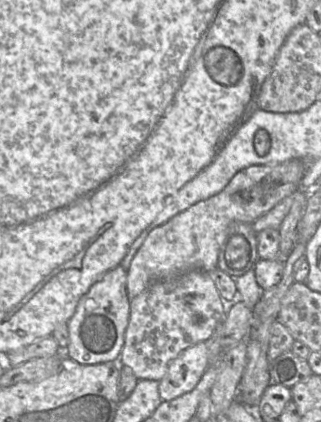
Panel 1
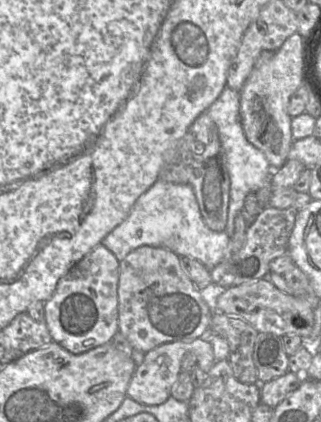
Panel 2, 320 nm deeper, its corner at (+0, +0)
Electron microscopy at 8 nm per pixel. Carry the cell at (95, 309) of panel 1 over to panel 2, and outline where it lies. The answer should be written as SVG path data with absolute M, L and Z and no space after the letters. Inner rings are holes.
M99 244L61 277L53 295L44 303L45 322L53 341L74 354L111 342L119 330L119 269L115 255Z

